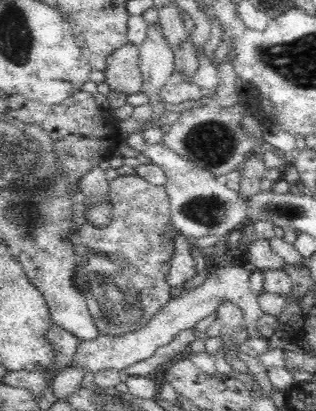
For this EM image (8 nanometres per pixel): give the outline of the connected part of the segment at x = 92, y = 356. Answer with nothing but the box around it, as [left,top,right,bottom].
[70,265,263,374]

